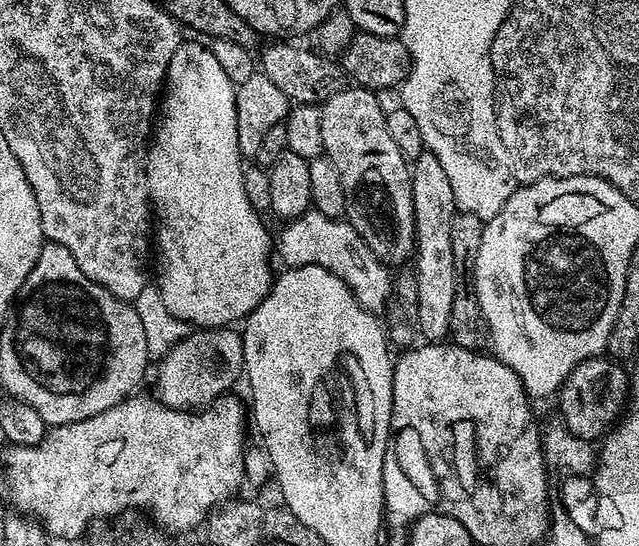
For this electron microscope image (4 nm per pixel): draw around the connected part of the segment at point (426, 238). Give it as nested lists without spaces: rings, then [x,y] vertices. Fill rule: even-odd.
[[[427,152],[420,154],[411,163],[412,199],[414,200],[414,228],[416,249],[414,251],[414,273],[418,284],[418,304],[415,325],[425,334],[427,341],[439,343],[449,337],[450,308],[454,306],[454,252],[450,248],[450,224],[458,213],[450,179],[438,164],[438,156]]]

